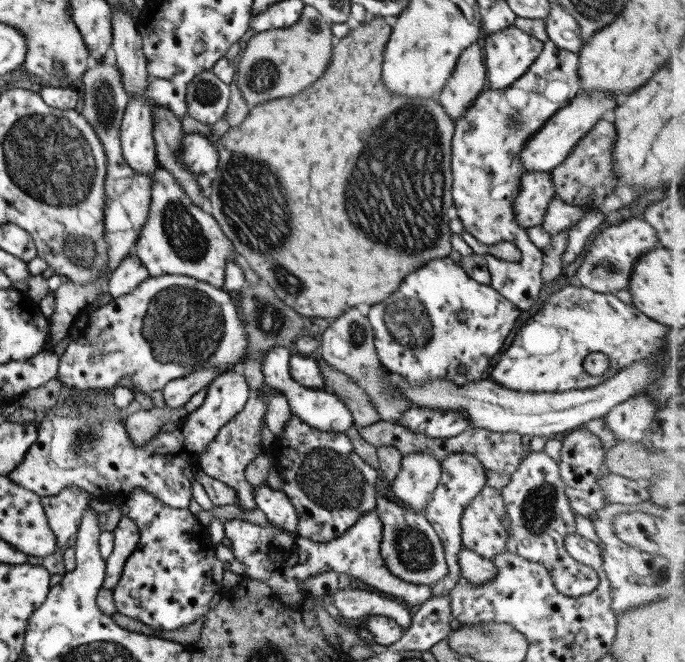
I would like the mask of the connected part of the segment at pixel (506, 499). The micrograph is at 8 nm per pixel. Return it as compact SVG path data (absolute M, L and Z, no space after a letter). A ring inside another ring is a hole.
M526 451L509 482L501 489L501 500L509 518L505 551L545 568L557 592L565 596L589 594L597 585L597 575L567 554L564 539L574 533L575 514L564 495L557 463L543 451Z

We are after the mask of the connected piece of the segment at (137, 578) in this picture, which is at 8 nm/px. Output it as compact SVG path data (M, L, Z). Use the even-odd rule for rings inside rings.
M133 490L118 510L137 526L139 540L123 564L120 579L110 590L116 612L156 632L176 630L205 615L209 600L222 587L223 573L207 529L189 510L164 506L143 490Z

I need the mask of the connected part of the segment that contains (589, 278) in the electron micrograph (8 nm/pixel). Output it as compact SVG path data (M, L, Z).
M631 217L617 225L610 225L592 240L589 249L582 255L575 278L581 287L595 292L614 293L625 289L637 257L658 246L657 242L655 230L643 219Z

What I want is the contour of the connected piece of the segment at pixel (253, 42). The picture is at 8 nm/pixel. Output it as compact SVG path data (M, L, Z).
M304 5L299 19L293 26L248 34L243 40L240 53L234 59L233 84L240 90L249 108L271 98L293 96L313 84L323 74L331 58L329 28L330 24L315 8Z

